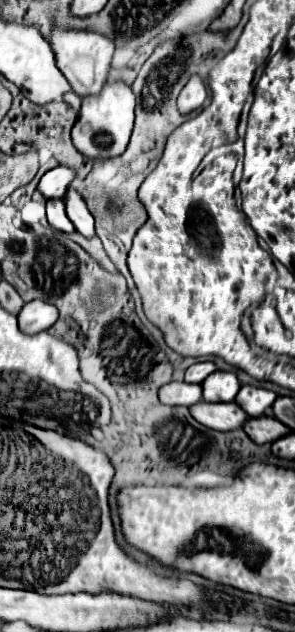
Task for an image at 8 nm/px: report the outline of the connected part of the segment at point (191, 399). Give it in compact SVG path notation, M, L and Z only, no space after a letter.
M168 383L164 389L158 393L160 401L164 405L194 405L202 399L202 387L200 385L190 385L190 383Z

